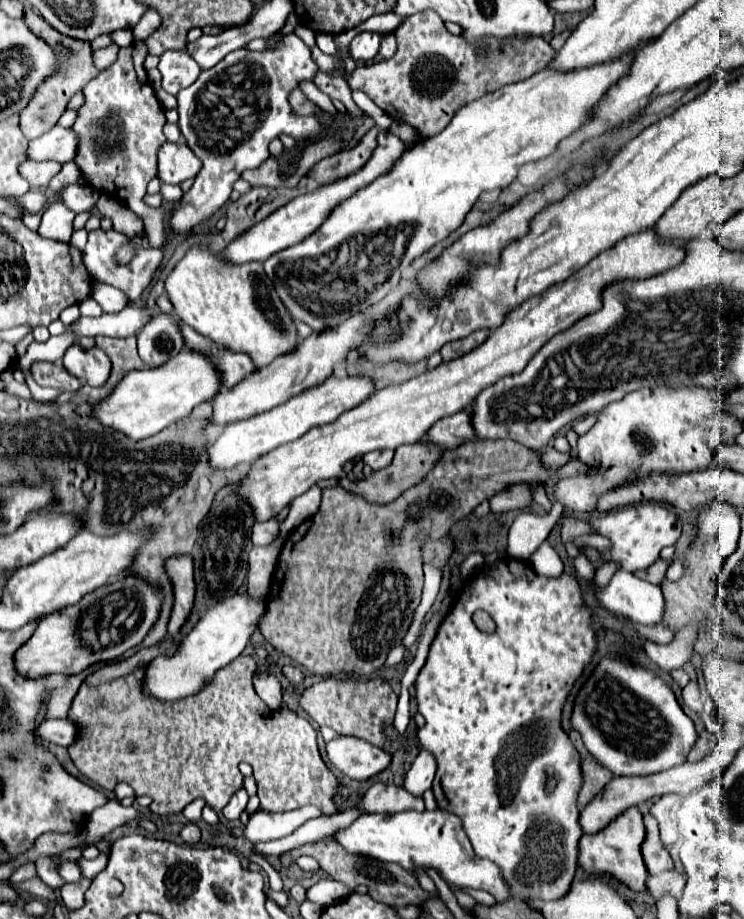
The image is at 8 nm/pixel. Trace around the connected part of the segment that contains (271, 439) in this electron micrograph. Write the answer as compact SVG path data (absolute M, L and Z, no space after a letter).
M362 374L346 376L346 378L330 376L322 384L312 386L310 390L304 390L302 394L290 398L288 402L268 412L230 424L222 432L222 436L208 446L210 464L212 468L234 468L236 464L242 464L242 462L252 464L256 458L268 454L270 450L302 438L310 428L334 422L342 412L362 404L372 392L374 392L374 380L368 376L362 376Z

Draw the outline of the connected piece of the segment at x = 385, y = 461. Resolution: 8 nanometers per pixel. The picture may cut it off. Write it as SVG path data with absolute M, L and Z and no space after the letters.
M374 450L370 454L364 454L362 462L368 464L372 470L384 470L390 466L392 456L394 456L394 450Z

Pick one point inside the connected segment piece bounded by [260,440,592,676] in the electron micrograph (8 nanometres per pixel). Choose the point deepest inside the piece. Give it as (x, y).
(349, 578)

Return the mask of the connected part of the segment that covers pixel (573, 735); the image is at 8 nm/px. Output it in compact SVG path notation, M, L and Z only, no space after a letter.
M570 730L568 736L570 736L572 744L576 746L576 750L580 752L580 766L582 766L584 782L578 792L578 808L582 810L612 780L612 774L608 770L602 770L602 766L598 766L598 762L594 762L594 758L590 758L590 754L586 754L586 748L582 746L578 732Z

